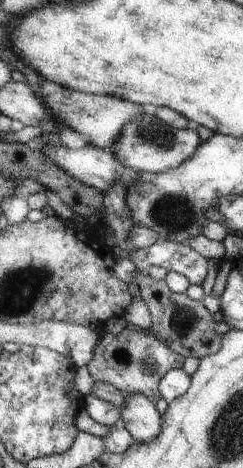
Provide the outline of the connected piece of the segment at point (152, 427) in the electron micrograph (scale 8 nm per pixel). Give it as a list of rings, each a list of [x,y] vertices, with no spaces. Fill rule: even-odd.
[[[127,395],[126,404],[120,410],[121,422],[124,428],[135,438],[135,442],[155,441],[162,432],[162,415],[157,411],[156,404],[142,395]]]

